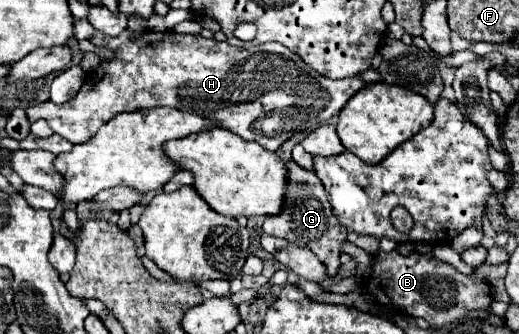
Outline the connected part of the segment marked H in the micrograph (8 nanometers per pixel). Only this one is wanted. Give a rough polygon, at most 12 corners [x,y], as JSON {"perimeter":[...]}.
{"perimeter":[[124,28],[66,104],[72,144],[168,106],[274,152],[364,86],[282,44]]}

